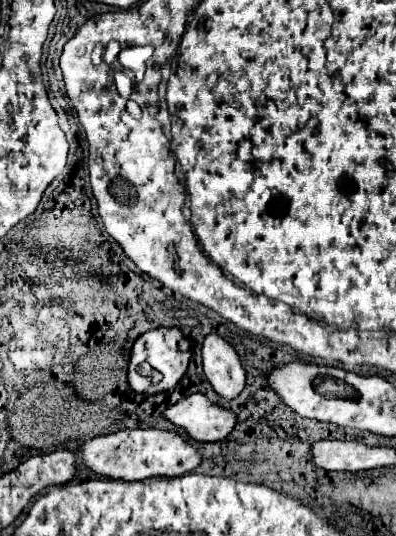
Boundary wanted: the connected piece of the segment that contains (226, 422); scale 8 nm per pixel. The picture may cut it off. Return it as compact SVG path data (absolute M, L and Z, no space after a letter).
M191 394L163 412L167 420L189 432L197 442L217 442L237 424L233 410L213 404L205 394Z

